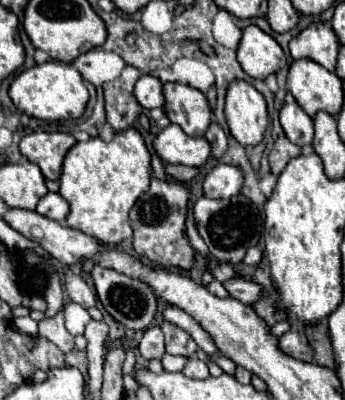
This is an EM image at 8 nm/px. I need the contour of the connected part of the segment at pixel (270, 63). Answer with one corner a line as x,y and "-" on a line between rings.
250,24
242,30
242,40
238,44
238,62
248,76
266,78
268,74
274,74
286,66
286,56
270,34

